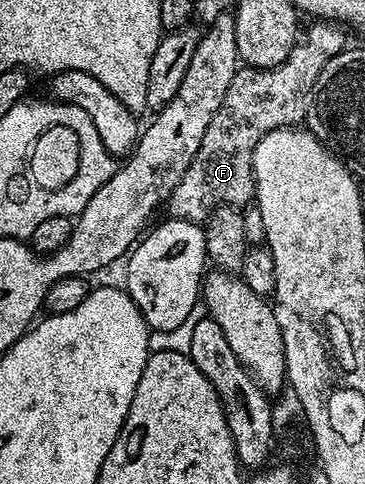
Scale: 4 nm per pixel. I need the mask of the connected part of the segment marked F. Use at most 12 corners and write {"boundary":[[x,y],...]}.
{"boundary":[[305,26],[288,59],[239,68],[171,218],[255,200],[256,143],[303,124],[347,30]]}

